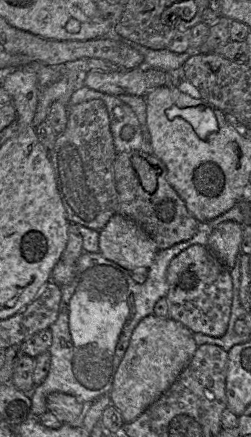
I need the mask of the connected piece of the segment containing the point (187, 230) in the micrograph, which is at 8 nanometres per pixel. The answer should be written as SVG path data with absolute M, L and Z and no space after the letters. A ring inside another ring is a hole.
M131 150L117 153L113 163L113 174L117 191L117 213L139 224L154 240L159 251L191 239L198 230L199 221L187 209L185 202L166 178L166 166L153 153ZM140 156L156 168L157 188L153 193L145 191L132 166L131 158Z

